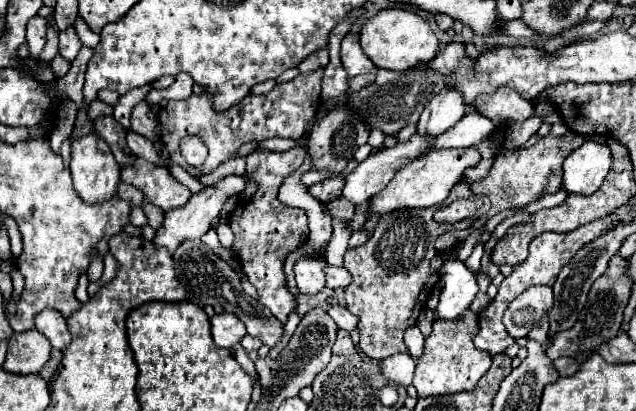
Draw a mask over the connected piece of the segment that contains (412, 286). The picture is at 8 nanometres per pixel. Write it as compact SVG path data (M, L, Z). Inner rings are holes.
M436 206L390 212L390 216L378 220L376 232L364 246L350 248L344 256L344 268L352 274L352 284L346 288L346 308L358 314L360 350L374 360L408 352L404 330L416 322L416 312L422 310L428 294L440 280L430 260L436 256L436 238L446 230L434 222L434 212Z

